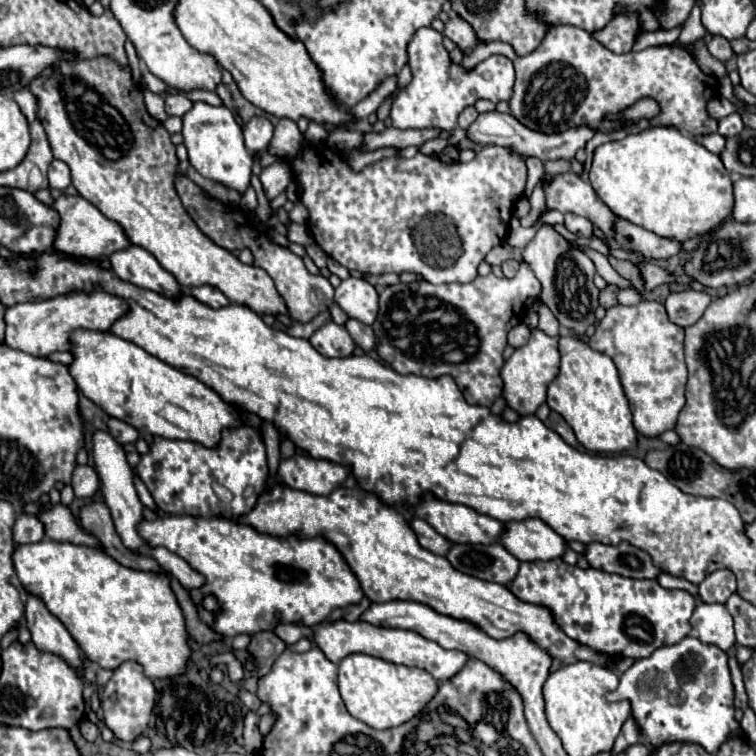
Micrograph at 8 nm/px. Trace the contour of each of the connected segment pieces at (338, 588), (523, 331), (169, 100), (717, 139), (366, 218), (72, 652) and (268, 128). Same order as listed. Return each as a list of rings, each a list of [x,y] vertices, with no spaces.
[[[165,516],[153,522],[143,520],[139,524],[139,534],[151,546],[163,546],[169,552],[181,556],[193,570],[205,576],[207,586],[201,592],[195,592],[195,596],[201,598],[201,594],[215,594],[221,600],[225,612],[215,618],[199,610],[199,616],[205,624],[211,624],[215,632],[227,638],[235,634],[257,634],[261,630],[271,630],[277,622],[303,622],[305,626],[313,626],[329,618],[335,608],[357,604],[363,598],[361,586],[349,570],[347,562],[343,560],[339,550],[323,538],[301,540],[297,536],[291,536],[287,540],[279,540],[267,534],[259,534],[257,530],[243,526],[237,520],[201,516]]]
[[[519,322],[517,326],[513,326],[509,330],[509,344],[513,348],[519,348],[519,346],[523,346],[529,340],[529,334],[531,334],[531,328],[525,322]]]
[[[167,94],[165,96],[165,112],[169,116],[183,116],[193,106],[191,100],[187,100],[183,94]]]
[[[713,132],[713,134],[705,134],[705,138],[699,138],[699,144],[705,146],[709,152],[719,154],[723,150],[723,146],[725,146],[725,138],[721,134]]]
[[[325,144],[319,146],[305,146],[303,152],[289,160],[293,174],[297,178],[299,184],[299,200],[305,204],[305,208],[309,210],[309,220],[307,220],[307,228],[313,236],[313,240],[323,248],[323,252],[337,260],[341,266],[345,266],[347,270],[359,270],[363,274],[373,274],[373,276],[381,276],[381,274],[401,274],[401,272],[413,272],[419,274],[423,280],[427,280],[429,284],[469,284],[473,282],[473,278],[477,278],[477,268],[483,262],[483,258],[501,244],[503,236],[507,234],[507,226],[511,220],[511,212],[513,212],[513,204],[523,196],[525,190],[525,180],[527,180],[527,168],[525,162],[517,156],[511,154],[509,150],[501,148],[501,146],[485,146],[481,148],[481,152],[467,164],[441,164],[437,156],[423,156],[423,154],[415,154],[413,158],[401,158],[401,156],[393,156],[393,158],[385,158],[379,160],[371,166],[367,166],[363,172],[353,172],[349,170],[349,166],[339,158],[339,154],[331,148],[327,148]]]
[[[27,594],[25,600],[25,626],[31,630],[31,640],[39,650],[59,654],[81,674],[81,654],[75,640],[35,594]]]
[[[265,116],[251,118],[243,128],[243,136],[249,152],[261,152],[273,138],[273,124]]]

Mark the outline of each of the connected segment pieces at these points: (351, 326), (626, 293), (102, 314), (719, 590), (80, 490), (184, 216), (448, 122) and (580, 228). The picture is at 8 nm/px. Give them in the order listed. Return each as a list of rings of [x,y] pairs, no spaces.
[[[347,318],[347,322],[343,324],[343,328],[351,334],[351,338],[355,340],[355,344],[359,348],[363,348],[365,352],[369,352],[369,350],[375,348],[375,336],[373,336],[371,326],[367,326],[363,322],[357,322],[355,318]]]
[[[619,290],[619,304],[623,306],[631,306],[637,304],[641,300],[641,292],[639,290]]]
[[[95,288],[91,294],[73,292],[67,296],[57,296],[43,302],[23,302],[7,308],[5,312],[5,344],[17,350],[23,350],[33,356],[49,356],[57,350],[69,350],[69,334],[73,330],[97,330],[105,332],[109,326],[127,312],[123,298]]]
[[[715,570],[699,584],[699,594],[703,602],[725,604],[731,594],[737,592],[737,578],[731,570]]]
[[[77,466],[73,472],[71,486],[77,498],[91,498],[99,488],[99,476],[91,466]]]
[[[97,56],[93,60],[59,62],[53,68],[45,70],[43,76],[37,78],[29,88],[39,98],[37,116],[45,126],[53,156],[69,166],[71,184],[77,188],[77,192],[103,216],[117,222],[125,234],[129,234],[129,240],[133,244],[151,252],[183,288],[209,284],[219,288],[231,302],[247,304],[259,316],[275,316],[277,312],[287,314],[285,300],[277,292],[271,276],[263,268],[247,266],[229,250],[217,246],[197,228],[197,224],[181,206],[181,200],[173,188],[173,178],[179,168],[175,144],[171,142],[171,136],[163,124],[147,114],[143,94],[131,80],[129,70],[119,68],[111,58],[105,56]]]
[[[421,28],[415,32],[409,44],[409,66],[413,72],[411,84],[397,94],[397,100],[391,108],[391,120],[395,128],[439,128],[445,132],[453,132],[457,124],[457,116],[463,108],[473,104],[479,98],[491,100],[493,104],[501,100],[509,100],[513,96],[515,70],[513,62],[505,56],[489,56],[479,62],[471,72],[453,64],[443,48],[443,36],[433,28]]]
[[[565,214],[565,228],[573,234],[579,234],[583,238],[589,238],[593,234],[593,226],[587,218],[581,218],[577,214]]]

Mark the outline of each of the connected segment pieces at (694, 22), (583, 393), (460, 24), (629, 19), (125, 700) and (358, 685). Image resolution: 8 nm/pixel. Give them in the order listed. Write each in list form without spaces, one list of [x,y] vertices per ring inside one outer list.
[[[695,6],[695,8],[691,10],[689,18],[685,20],[683,32],[679,34],[679,40],[677,40],[677,42],[681,42],[681,44],[691,44],[693,40],[705,38],[705,36],[707,36],[707,32],[705,32],[705,28],[703,28],[703,24],[701,24],[701,10]]]
[[[563,334],[559,338],[559,354],[561,354],[561,364],[559,364],[559,374],[557,378],[551,382],[551,386],[547,388],[547,404],[551,410],[559,412],[565,422],[573,428],[577,440],[591,452],[625,452],[625,450],[633,450],[637,444],[637,432],[633,428],[631,422],[631,410],[627,404],[627,398],[623,394],[619,376],[617,376],[617,368],[613,364],[613,360],[597,350],[593,350],[587,342],[571,336],[571,334]]]
[[[451,14],[451,18],[447,20],[443,34],[457,44],[457,48],[463,52],[463,56],[469,56],[479,44],[475,32],[471,30],[471,26],[465,20],[461,20],[459,16],[455,16],[455,14]]]
[[[617,6],[617,10],[613,10],[613,18],[609,20],[609,26],[605,26],[605,30],[597,30],[597,34],[591,36],[611,52],[617,54],[631,52],[639,36],[639,16],[621,14],[621,6]]]
[[[123,662],[117,670],[113,670],[113,676],[105,684],[105,690],[103,690],[103,696],[101,696],[105,726],[111,728],[113,736],[117,740],[123,740],[123,742],[137,740],[145,732],[145,728],[151,720],[151,712],[153,712],[153,706],[155,706],[155,696],[157,696],[155,686],[145,676],[145,672],[141,670],[141,664]]]
[[[349,654],[339,662],[339,692],[353,718],[375,730],[387,730],[401,726],[419,714],[435,696],[437,682],[421,668],[397,666],[367,654]]]

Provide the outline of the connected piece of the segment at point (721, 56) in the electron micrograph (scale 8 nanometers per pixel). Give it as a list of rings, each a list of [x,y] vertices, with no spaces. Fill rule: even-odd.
[[[711,36],[711,38],[707,38],[707,48],[709,48],[709,52],[711,52],[717,60],[721,60],[721,62],[727,62],[727,60],[733,56],[733,50],[731,50],[729,42],[727,42],[725,38],[721,38],[721,36]]]

